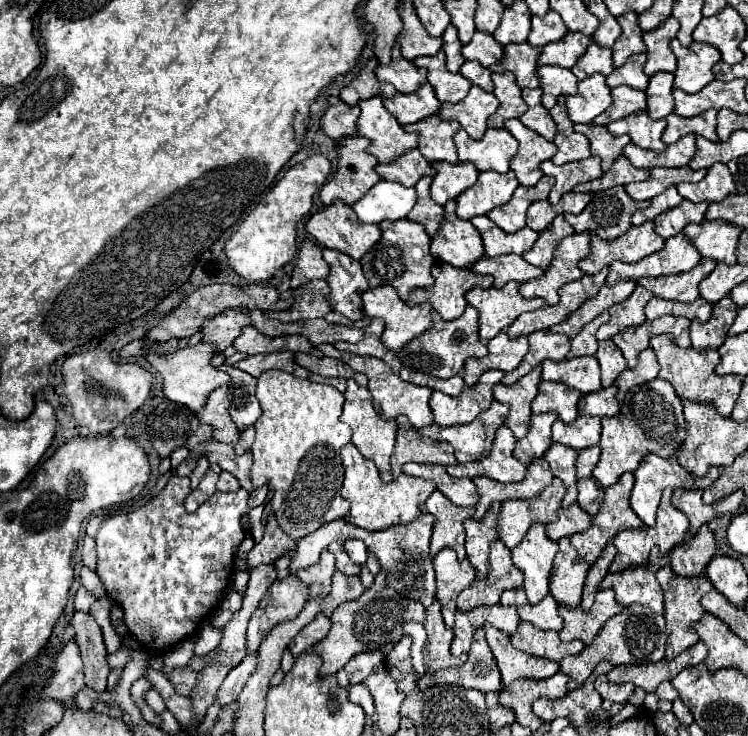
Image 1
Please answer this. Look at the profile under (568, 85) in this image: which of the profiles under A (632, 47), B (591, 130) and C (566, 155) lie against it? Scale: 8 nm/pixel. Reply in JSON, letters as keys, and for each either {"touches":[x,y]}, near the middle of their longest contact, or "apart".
{"A":"apart","B":"apart","C":{"touches":[555,103]}}

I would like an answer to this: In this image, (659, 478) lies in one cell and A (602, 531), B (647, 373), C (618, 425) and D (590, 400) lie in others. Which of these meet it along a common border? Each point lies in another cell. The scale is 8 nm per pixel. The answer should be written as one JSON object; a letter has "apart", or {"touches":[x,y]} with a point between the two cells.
{"A":{"touches":[631,505]},"B":"apart","C":{"touches":[655,454]},"D":"apart"}

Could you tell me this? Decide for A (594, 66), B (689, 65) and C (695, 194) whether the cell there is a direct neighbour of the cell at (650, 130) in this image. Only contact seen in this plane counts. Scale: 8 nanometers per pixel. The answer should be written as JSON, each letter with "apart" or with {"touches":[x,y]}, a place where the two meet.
{"A":"apart","B":"apart","C":"apart"}

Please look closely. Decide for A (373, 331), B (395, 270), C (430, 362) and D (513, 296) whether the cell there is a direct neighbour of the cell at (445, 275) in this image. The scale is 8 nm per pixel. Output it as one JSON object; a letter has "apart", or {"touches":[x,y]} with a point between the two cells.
{"A":"apart","B":{"touches":[428,286]},"C":{"touches":[449,320]},"D":{"touches":[475,288]}}

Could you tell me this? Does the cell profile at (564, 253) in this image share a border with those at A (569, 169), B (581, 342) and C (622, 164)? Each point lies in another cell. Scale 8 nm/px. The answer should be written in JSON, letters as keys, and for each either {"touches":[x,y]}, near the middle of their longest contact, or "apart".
{"A":"apart","B":"apart","C":"apart"}

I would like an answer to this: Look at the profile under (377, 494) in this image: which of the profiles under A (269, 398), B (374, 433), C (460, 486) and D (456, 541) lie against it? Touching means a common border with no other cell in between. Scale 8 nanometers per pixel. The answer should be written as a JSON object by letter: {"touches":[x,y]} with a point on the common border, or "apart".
{"A":{"touches":[343,479]},"B":{"touches":[372,461]},"C":{"touches":[422,478]},"D":{"touches":[425,500]}}

